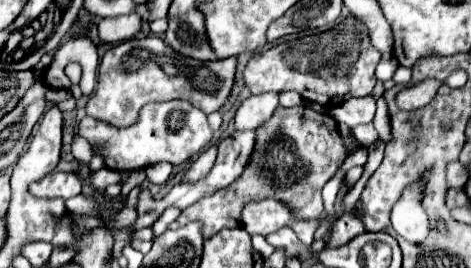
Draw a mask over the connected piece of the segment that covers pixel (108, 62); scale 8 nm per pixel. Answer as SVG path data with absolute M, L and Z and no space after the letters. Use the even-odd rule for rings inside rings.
M156 35L142 39L134 37L110 47L104 53L98 67L98 85L88 99L86 113L92 119L104 121L116 129L124 129L138 121L140 109L146 103L186 99L208 115L224 105L230 87L234 83L234 71L236 71L236 57L218 59L218 61L196 61L176 53L176 49L172 49L164 39ZM128 65L138 65L138 67L130 71ZM162 65L176 65L178 73L170 75L162 69Z

